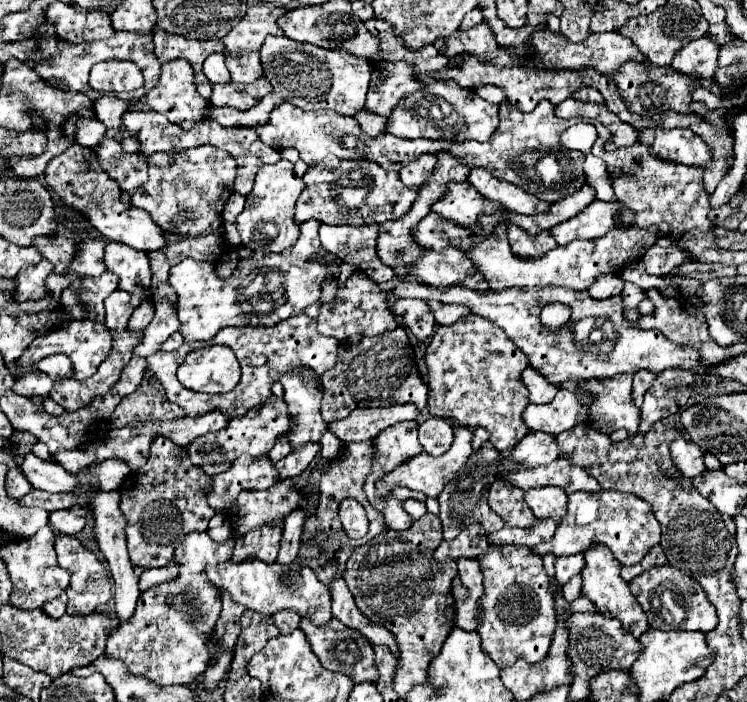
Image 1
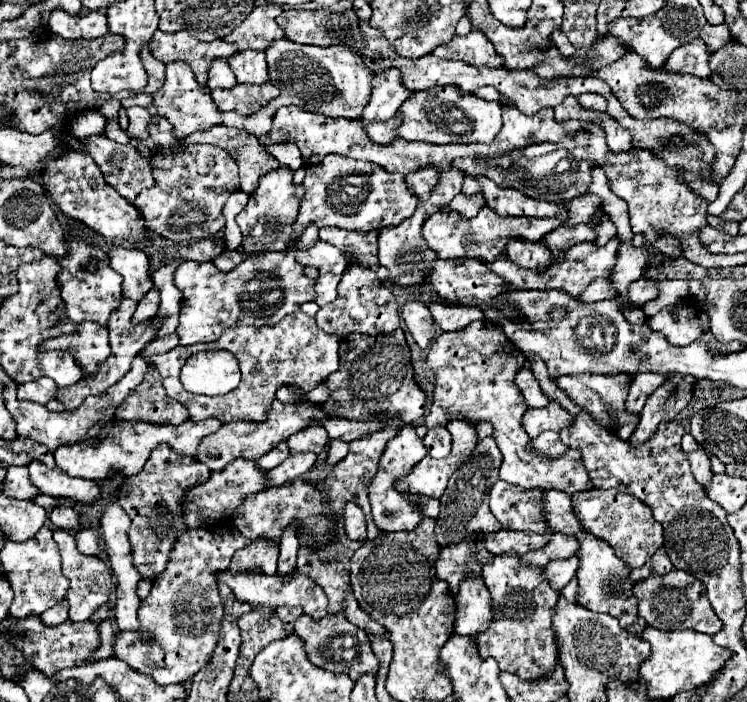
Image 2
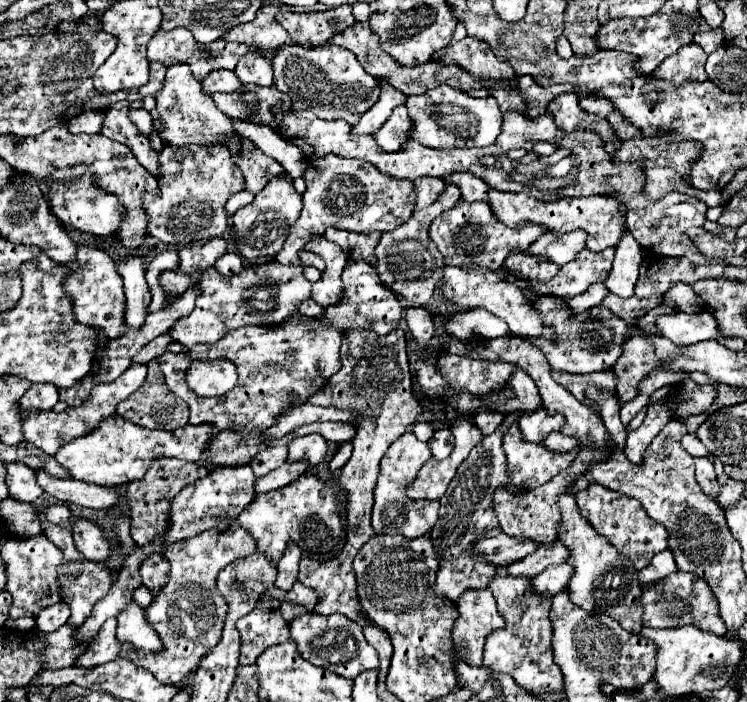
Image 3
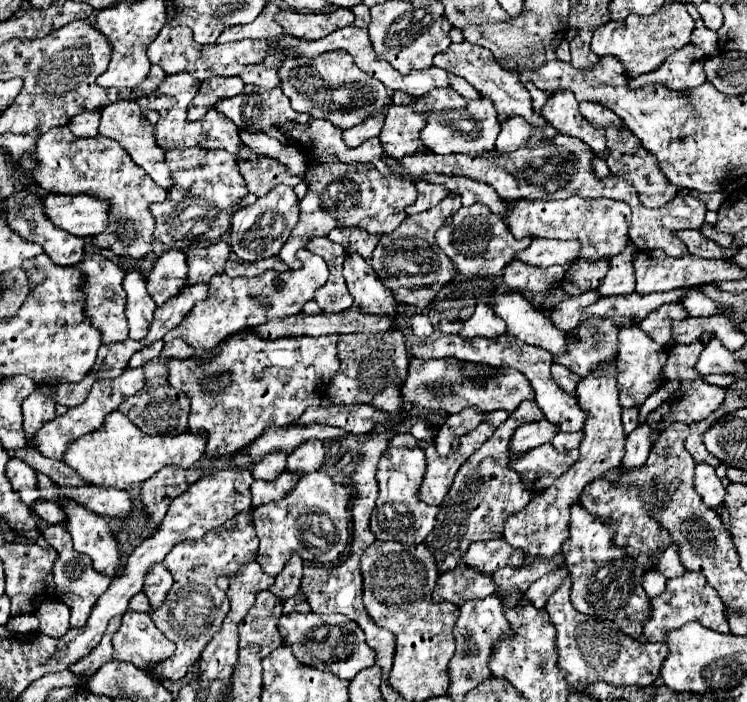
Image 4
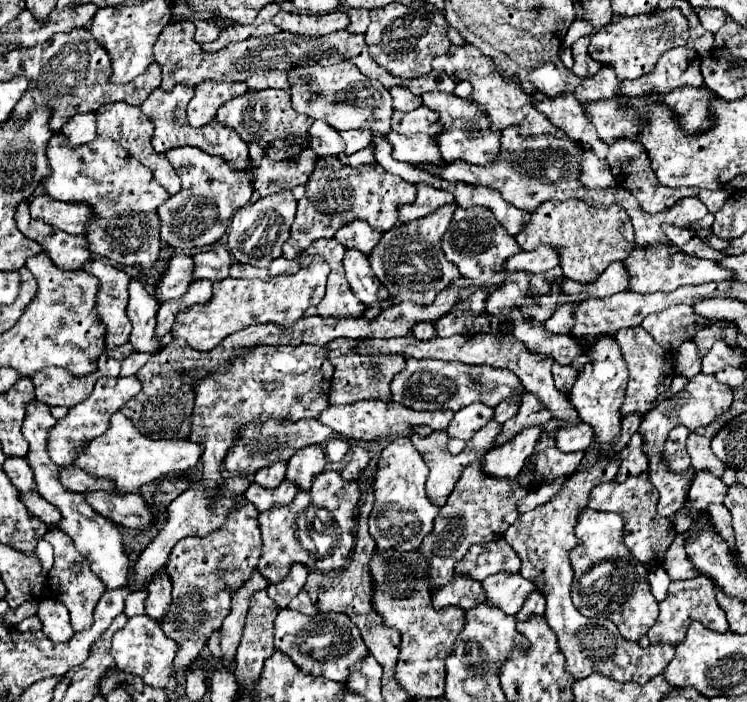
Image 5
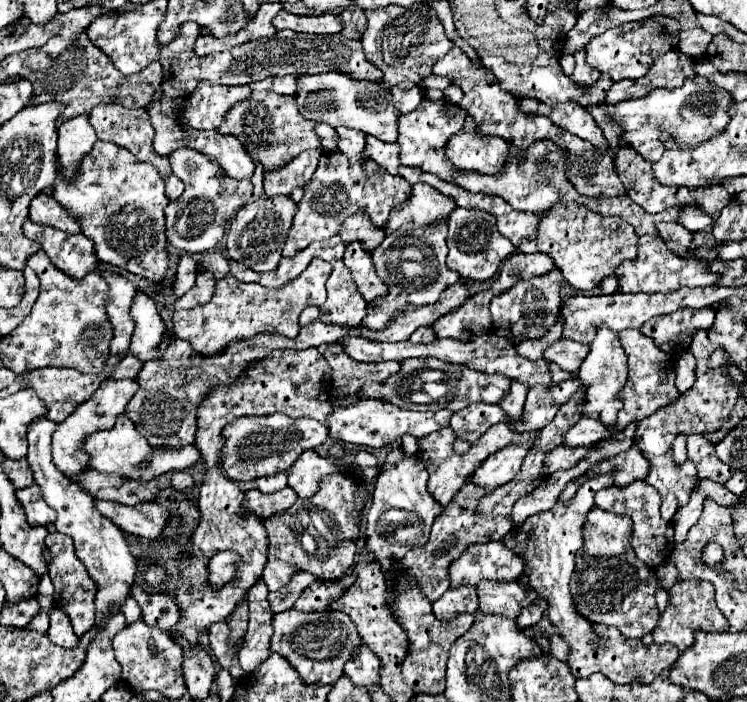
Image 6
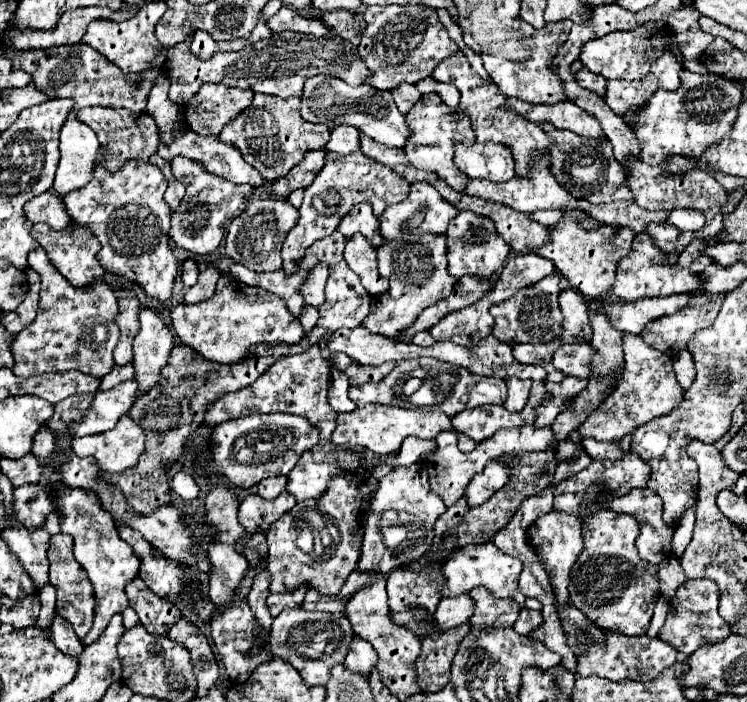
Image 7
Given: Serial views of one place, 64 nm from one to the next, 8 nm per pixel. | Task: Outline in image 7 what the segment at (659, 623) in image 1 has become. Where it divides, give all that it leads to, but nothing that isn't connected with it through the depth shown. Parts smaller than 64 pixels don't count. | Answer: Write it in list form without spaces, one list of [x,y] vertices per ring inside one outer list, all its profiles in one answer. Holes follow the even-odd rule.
[[[686,580],[670,600],[670,610],[658,638],[672,644],[682,654],[692,654],[704,640],[724,640],[730,624],[718,614],[718,588],[712,580]]]

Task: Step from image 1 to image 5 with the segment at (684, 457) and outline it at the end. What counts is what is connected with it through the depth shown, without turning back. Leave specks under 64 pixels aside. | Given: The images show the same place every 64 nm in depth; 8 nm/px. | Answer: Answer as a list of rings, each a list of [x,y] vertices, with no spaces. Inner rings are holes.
[[[696,470],[688,492],[694,508],[704,510],[710,504],[720,504],[724,500],[724,494],[726,494],[726,484],[718,476],[712,476],[712,472],[708,470]]]

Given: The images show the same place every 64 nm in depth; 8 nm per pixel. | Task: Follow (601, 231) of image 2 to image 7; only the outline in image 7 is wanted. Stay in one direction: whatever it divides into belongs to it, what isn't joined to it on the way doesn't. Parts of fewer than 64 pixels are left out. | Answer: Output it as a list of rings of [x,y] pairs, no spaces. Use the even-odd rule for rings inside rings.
[[[564,208],[564,214],[558,224],[548,226],[550,240],[538,248],[534,248],[534,254],[540,254],[544,258],[550,258],[554,266],[560,270],[560,274],[590,302],[598,302],[602,298],[608,298],[610,288],[614,284],[614,272],[616,264],[632,252],[634,232],[626,226],[616,224],[600,224],[586,230],[580,226],[582,220],[592,220],[592,216],[580,208]]]

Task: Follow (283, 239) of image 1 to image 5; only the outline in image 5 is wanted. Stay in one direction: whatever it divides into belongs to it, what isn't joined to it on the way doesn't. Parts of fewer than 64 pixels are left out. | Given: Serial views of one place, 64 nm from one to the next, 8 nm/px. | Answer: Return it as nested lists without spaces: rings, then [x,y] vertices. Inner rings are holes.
[[[278,190],[266,198],[260,198],[254,204],[248,204],[240,208],[230,224],[228,234],[228,250],[234,256],[236,262],[252,264],[258,268],[264,268],[270,264],[270,260],[282,256],[282,246],[290,236],[290,226],[296,216],[296,200],[292,196],[292,190]]]

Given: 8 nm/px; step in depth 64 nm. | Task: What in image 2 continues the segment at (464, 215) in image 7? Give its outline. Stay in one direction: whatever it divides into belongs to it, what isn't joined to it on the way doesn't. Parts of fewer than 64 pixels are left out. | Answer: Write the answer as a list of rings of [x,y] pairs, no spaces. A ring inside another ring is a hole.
[[[482,208],[478,216],[472,220],[460,220],[456,212],[436,212],[424,222],[422,238],[444,260],[452,256],[464,256],[464,258],[476,258],[476,260],[496,260],[496,256],[500,254],[500,248],[506,248],[506,242],[512,236],[524,236],[524,240],[542,240],[548,232],[562,226],[566,220],[568,220],[566,208],[562,208],[552,218],[524,218],[524,216],[500,218],[496,216],[496,212],[492,212],[492,208]]]

